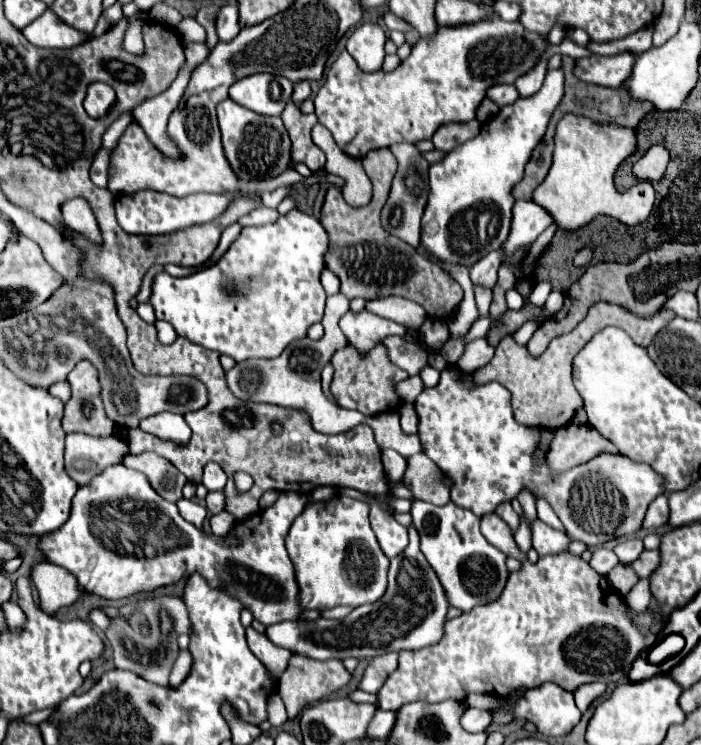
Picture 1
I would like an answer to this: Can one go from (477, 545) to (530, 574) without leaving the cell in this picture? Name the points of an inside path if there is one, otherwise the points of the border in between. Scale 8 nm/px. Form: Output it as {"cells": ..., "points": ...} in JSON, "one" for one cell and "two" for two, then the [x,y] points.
{"cells":"two","points":[[481,518],[480,529],[482,535],[487,538],[490,545],[499,549],[508,557]]}

